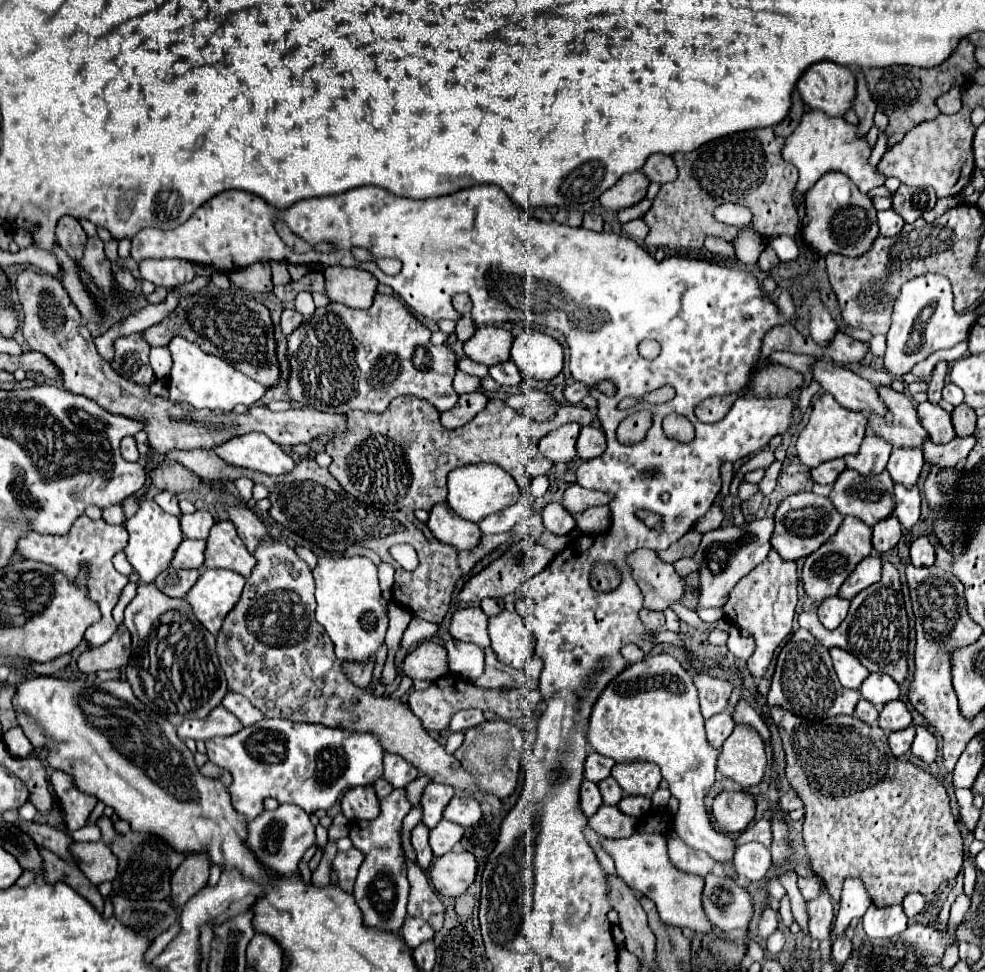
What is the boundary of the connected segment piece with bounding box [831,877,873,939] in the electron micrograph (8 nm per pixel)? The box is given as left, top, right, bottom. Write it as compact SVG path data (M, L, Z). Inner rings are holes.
M847 877L843 883L843 891L841 891L841 899L839 899L839 911L837 911L837 917L833 923L831 939L843 935L853 919L861 919L865 915L865 911L871 907L871 903L873 901L871 901L863 881L857 877Z

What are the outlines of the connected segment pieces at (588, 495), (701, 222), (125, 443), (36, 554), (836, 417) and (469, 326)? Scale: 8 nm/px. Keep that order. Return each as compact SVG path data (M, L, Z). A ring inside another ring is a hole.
M573 483L563 493L563 507L571 513L579 513L579 511L585 511L587 507L593 507L593 505L607 505L611 499L613 497L607 493L589 491L589 489L583 489L577 483Z
M767 127L715 139L691 153L675 153L673 159L679 169L679 177L673 183L661 185L653 207L643 215L643 221L649 225L645 245L701 249L705 237L709 235L723 237L731 243L737 229L713 219L713 209L725 201L749 207L753 213L753 227L761 237L789 235L796 238L800 222L789 193L795 189L797 169L781 157L781 149L783 139L775 137L773 129Z
M125 437L121 441L121 455L123 455L125 461L137 461L139 459L139 451L137 451L133 437Z
M81 515L71 525L69 533L65 533L63 537L51 537L51 535L41 535L37 531L31 531L31 533L23 533L17 541L17 555L25 557L25 559L37 559L41 563L47 563L47 565L55 567L57 571L61 571L71 581L75 581L77 573L81 571L81 563L87 563L87 597L101 611L101 621L93 623L85 633L89 647L103 645L117 631L117 625L111 617L111 609L115 607L115 603L117 603L117 599L119 599L119 595L129 579L115 571L111 559L115 553L119 553L127 545L127 537L129 535L127 535L125 527L109 525L103 519L91 521L87 515Z
M829 393L821 395L813 405L807 427L801 431L801 435L797 439L797 455L799 455L801 463L807 465L809 469L813 469L813 467L821 465L823 461L831 461L831 459L837 459L837 457L857 453L859 445L861 445L861 441L865 437L867 423L869 423L869 419L863 413L849 411L849 409L841 407L833 399L833 395L829 395ZM855 427L857 427L857 431L851 431Z
M463 317L463 319L457 323L457 339L459 339L461 343L465 343L473 333L475 333L475 323L473 323L469 317Z

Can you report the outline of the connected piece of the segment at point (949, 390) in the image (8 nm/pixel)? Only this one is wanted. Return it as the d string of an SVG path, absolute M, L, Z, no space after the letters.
M947 383L943 387L943 399L949 401L949 403L953 403L953 405L961 405L963 403L963 393L961 393L961 389L957 385Z

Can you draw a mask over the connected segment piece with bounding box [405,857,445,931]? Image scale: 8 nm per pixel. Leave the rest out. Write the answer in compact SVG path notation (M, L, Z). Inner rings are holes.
M405 857L405 863L407 863L407 877L409 877L409 883L411 883L407 911L409 911L411 917L421 917L435 931L439 931L443 927L443 915L445 915L443 903L437 897L435 889L429 885L423 869L407 857Z

